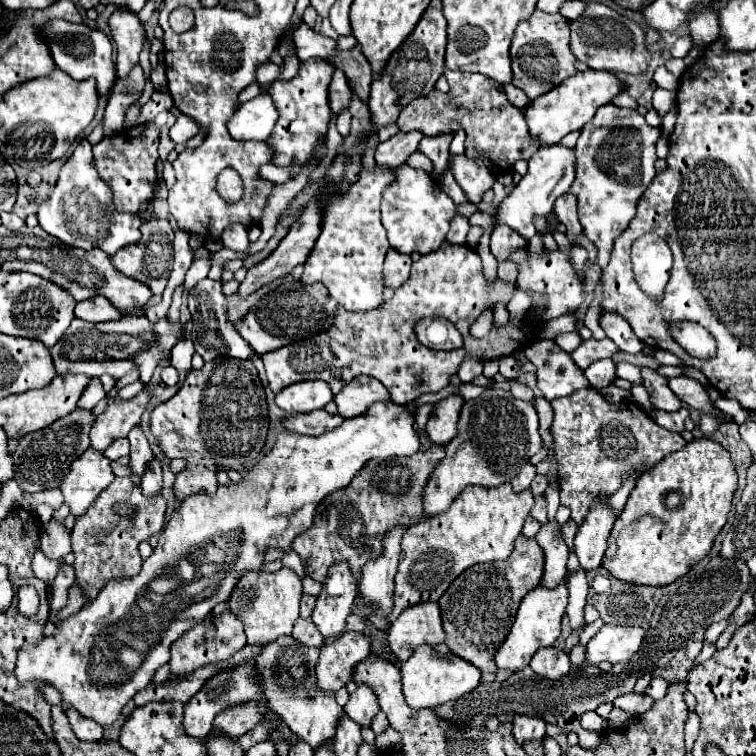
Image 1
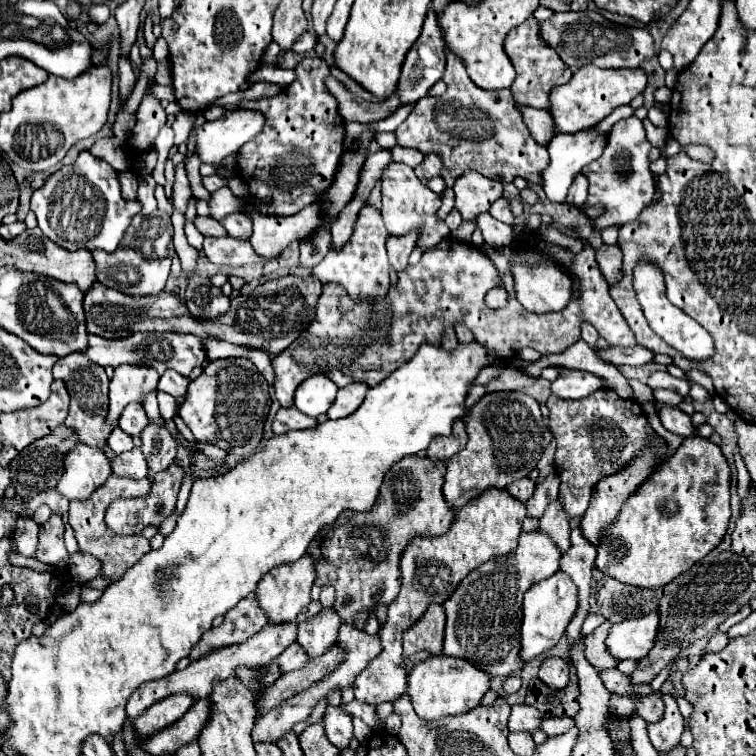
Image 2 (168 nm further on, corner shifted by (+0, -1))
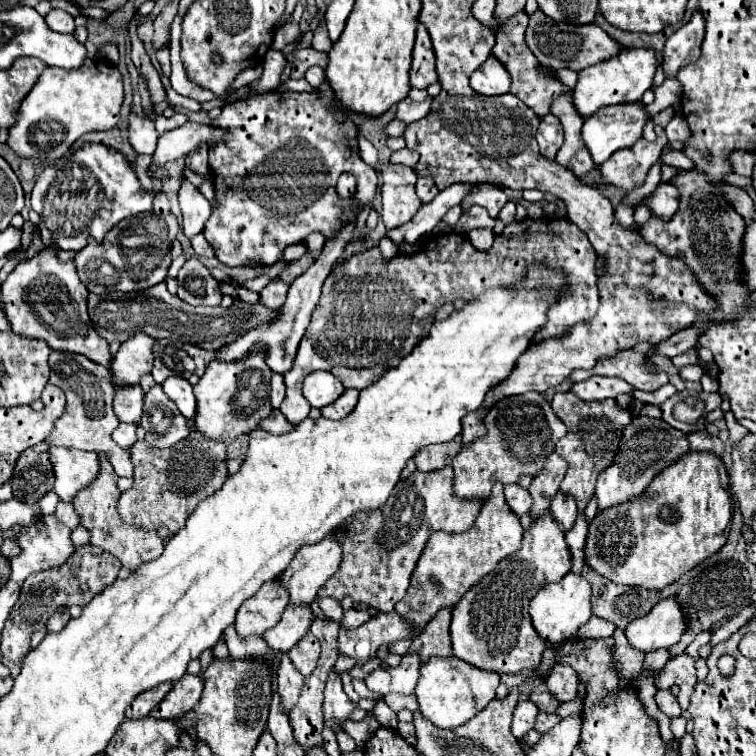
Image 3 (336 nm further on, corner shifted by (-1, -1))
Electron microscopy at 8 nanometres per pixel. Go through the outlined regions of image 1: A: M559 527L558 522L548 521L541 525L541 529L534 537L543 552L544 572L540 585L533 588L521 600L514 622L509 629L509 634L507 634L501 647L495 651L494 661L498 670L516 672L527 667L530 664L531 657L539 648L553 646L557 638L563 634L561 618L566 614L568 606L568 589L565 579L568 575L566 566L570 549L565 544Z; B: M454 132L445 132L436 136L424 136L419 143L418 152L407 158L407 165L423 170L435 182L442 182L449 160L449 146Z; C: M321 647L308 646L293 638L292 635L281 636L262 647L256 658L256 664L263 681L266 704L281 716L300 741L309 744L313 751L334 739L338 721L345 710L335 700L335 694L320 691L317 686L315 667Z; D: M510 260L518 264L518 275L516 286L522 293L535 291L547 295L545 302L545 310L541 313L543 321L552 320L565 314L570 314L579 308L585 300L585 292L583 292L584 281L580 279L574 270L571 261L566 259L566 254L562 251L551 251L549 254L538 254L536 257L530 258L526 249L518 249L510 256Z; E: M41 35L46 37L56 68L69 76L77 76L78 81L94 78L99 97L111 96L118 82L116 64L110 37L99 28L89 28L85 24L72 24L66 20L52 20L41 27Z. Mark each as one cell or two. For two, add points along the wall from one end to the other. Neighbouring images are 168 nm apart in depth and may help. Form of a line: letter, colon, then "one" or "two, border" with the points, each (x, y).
A: two, border (564, 579), (554, 588), (540, 585)
B: two, border (418, 151), (432, 163), (437, 172), (445, 171)
C: one
D: one
E: one

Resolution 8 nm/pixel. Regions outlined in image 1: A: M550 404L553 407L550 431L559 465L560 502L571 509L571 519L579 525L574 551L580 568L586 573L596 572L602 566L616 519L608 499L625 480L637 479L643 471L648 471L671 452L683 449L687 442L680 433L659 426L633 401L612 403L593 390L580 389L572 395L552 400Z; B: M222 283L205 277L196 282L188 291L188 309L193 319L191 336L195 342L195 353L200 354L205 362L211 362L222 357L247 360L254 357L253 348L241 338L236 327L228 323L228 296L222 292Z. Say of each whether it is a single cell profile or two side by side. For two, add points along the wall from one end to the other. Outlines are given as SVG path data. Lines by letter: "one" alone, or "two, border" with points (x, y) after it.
A: two, border (607, 499), (599, 498), (589, 508), (588, 513), (579, 525)
B: one

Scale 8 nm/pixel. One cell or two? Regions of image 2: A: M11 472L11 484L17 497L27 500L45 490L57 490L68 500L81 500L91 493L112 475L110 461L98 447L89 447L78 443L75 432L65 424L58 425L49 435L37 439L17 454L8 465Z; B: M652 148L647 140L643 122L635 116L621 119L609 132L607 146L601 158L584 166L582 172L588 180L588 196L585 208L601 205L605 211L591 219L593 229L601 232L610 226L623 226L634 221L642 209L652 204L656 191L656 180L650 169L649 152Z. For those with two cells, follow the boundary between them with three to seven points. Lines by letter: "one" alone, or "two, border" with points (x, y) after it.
A: two, border (77, 442), (63, 457), (62, 473), (56, 483), (56, 489)
B: one

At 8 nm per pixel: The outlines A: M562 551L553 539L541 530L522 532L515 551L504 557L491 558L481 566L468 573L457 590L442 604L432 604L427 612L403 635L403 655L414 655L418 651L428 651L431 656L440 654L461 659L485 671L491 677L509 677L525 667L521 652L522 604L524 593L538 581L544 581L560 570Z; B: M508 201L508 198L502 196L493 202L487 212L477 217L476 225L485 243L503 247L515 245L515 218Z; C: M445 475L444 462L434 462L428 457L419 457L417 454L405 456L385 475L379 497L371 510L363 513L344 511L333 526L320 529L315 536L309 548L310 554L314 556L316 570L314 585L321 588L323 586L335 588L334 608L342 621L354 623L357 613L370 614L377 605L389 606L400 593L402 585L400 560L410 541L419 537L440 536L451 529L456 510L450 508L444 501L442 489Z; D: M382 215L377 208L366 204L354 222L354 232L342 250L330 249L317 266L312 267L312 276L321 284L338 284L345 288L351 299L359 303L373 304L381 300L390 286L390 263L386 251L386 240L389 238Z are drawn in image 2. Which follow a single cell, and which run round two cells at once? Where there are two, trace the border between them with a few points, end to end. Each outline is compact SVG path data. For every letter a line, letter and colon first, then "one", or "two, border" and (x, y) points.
A: two, border (442, 604), (445, 614), (442, 653)
B: two, border (487, 212), (494, 218), (514, 227)
C: one
D: one

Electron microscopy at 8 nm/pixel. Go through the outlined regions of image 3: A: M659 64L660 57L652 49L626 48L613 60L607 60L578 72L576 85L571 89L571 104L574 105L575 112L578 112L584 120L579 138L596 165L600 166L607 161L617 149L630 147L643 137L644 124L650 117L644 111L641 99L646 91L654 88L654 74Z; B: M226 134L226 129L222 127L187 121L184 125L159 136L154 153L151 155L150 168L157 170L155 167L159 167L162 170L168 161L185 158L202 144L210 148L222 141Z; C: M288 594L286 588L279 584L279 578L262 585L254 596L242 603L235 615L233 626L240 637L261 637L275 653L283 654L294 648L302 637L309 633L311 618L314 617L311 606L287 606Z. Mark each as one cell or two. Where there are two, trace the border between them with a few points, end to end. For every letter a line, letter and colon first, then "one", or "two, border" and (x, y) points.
A: two, border (640, 102), (609, 105), (584, 120)
B: one
C: two, border (286, 605), (280, 617), (261, 636)

